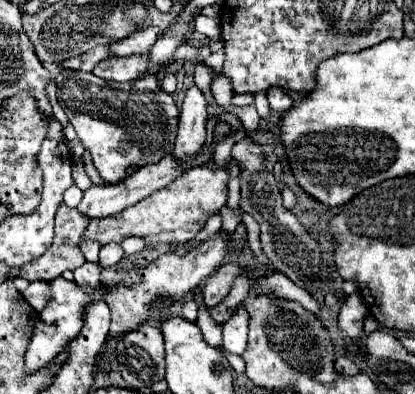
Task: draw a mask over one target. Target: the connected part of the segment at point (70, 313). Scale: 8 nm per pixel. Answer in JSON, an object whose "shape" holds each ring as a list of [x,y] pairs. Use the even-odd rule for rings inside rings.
{"shape":[[[56,277],[50,281],[52,287],[52,299],[48,303],[48,307],[44,307],[44,311],[40,311],[36,323],[34,323],[34,333],[26,351],[26,373],[36,373],[40,369],[44,369],[50,361],[56,359],[56,355],[60,355],[60,351],[64,351],[64,347],[70,343],[70,337],[76,337],[80,333],[82,327],[82,313],[86,303],[90,301],[90,293],[84,291],[82,287],[78,287],[74,281],[66,281],[64,277]]]}

